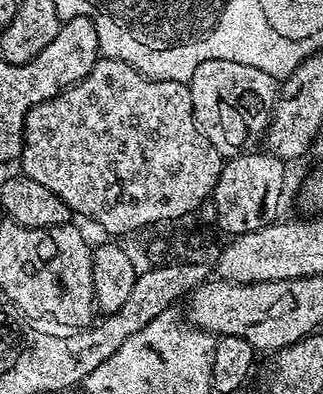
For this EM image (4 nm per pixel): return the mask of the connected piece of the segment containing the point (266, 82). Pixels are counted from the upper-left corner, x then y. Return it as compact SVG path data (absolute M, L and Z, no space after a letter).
M207 59L199 63L188 82L197 126L223 159L252 150L264 138L279 99L278 80L250 64Z

